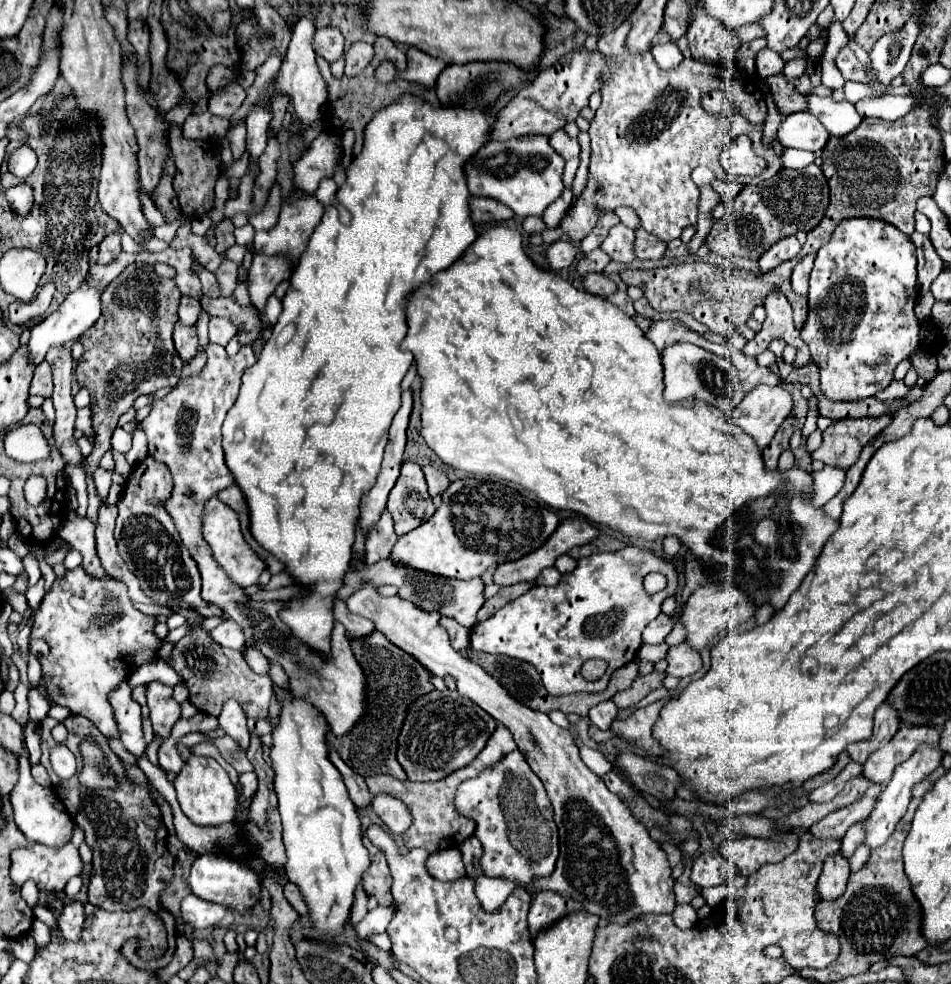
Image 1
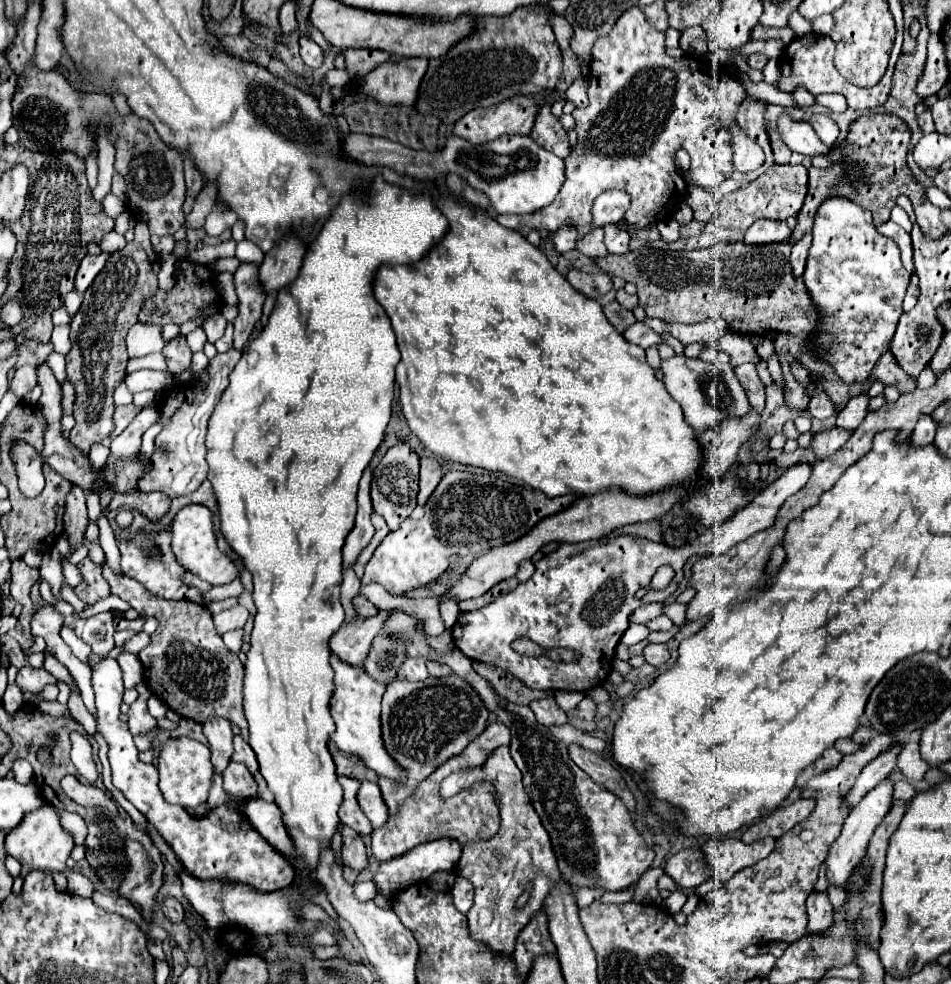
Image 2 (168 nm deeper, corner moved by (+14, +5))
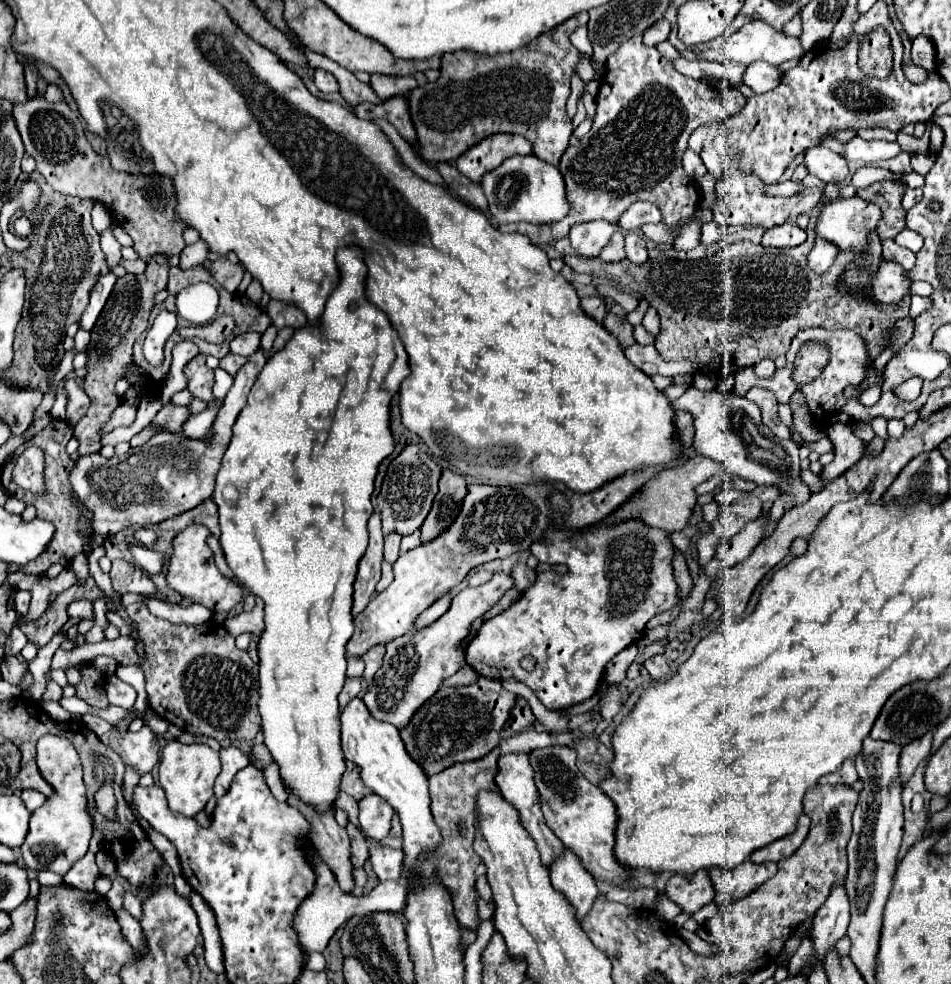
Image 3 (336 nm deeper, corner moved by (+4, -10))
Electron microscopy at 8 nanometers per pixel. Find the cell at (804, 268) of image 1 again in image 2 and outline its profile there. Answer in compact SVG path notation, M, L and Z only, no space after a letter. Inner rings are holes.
M811 233L803 235L801 241L797 241L791 249L791 267L793 267L793 275L801 277L803 269L805 269L805 259L807 259L807 249L811 245Z

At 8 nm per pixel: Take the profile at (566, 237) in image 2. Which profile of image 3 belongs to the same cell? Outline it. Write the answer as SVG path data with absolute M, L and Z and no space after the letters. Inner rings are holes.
M607 220L575 224L569 232L571 246L579 256L599 256L599 252L607 246L607 242L617 230L621 230L619 222L607 222Z

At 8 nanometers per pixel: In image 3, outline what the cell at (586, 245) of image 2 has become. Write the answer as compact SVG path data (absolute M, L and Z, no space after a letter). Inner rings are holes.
M615 232L615 236L611 236L607 248L603 248L599 258L603 258L605 262L619 262L625 258L625 236L623 236L623 232Z

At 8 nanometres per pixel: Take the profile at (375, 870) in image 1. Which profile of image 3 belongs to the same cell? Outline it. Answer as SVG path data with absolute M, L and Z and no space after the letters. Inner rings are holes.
M347 824L347 834L349 834L349 838L351 838L351 864L355 866L355 868L361 868L363 864L365 864L365 860L369 858L369 850L367 850L367 842L365 842L365 838L361 836L361 832L359 832L359 828L355 826L355 824Z

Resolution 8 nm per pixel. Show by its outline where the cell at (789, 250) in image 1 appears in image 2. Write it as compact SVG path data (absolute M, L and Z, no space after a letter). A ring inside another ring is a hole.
M757 219L747 231L745 231L745 243L747 245L765 245L765 243L779 243L791 237L791 229L785 225L785 221L769 221L769 219Z

